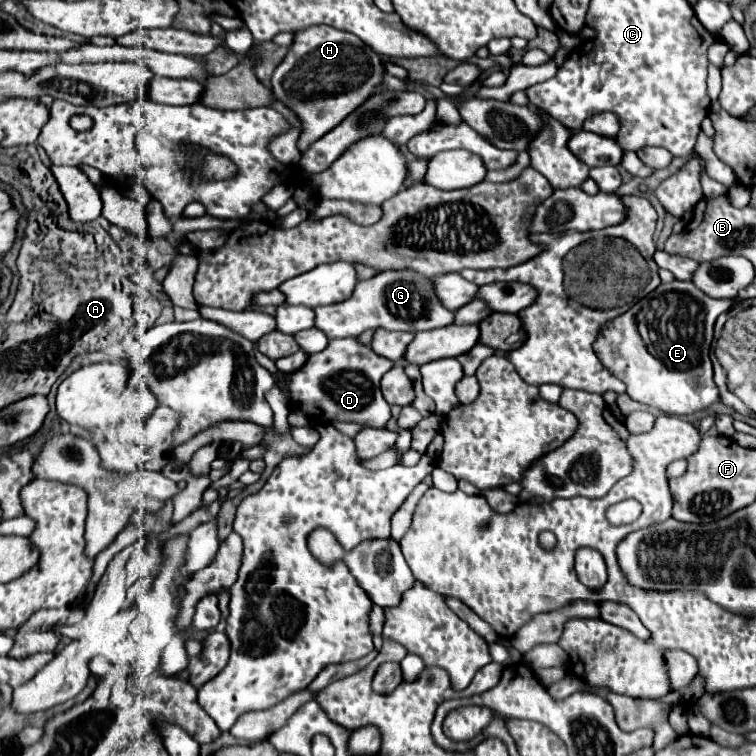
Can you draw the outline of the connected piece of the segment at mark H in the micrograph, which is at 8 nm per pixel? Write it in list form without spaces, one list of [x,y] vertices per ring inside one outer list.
[[[327,24],[295,30],[285,58],[273,70],[271,92],[275,100],[291,108],[301,122],[299,152],[303,154],[315,140],[333,130],[351,110],[361,106],[381,84],[381,74],[383,64],[379,54],[375,54],[375,50],[355,34],[335,30]]]

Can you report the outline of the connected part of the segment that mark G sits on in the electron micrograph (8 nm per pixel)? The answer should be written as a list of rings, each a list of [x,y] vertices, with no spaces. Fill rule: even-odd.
[[[379,272],[371,280],[357,282],[353,296],[345,302],[329,304],[329,306],[317,306],[315,310],[315,326],[331,340],[331,338],[351,338],[359,336],[361,332],[369,328],[387,328],[387,330],[409,330],[409,332],[421,332],[421,330],[433,330],[441,326],[449,326],[453,322],[453,312],[443,308],[439,298],[433,292],[431,280],[409,272]]]

